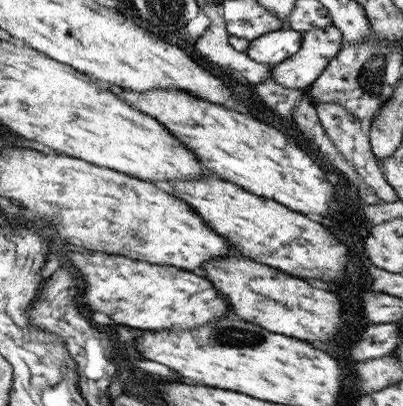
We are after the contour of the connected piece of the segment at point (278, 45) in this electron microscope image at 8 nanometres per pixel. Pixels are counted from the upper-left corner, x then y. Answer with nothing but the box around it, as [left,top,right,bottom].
[245,28,301,64]

